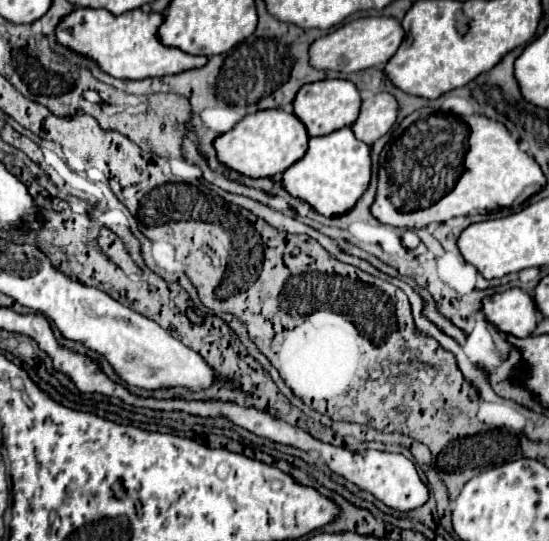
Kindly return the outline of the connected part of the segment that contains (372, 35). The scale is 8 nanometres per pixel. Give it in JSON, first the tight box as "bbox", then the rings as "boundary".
{"bbox":[308,18,404,72],"boundary":[[[358,18],[352,20],[344,26],[340,26],[338,30],[334,30],[332,34],[326,34],[322,38],[318,38],[316,42],[312,42],[312,48],[308,50],[310,54],[310,64],[316,70],[336,70],[336,72],[360,72],[372,66],[384,66],[388,62],[388,58],[396,52],[396,48],[400,46],[404,38],[404,30],[400,26],[398,20],[394,18]]]}

